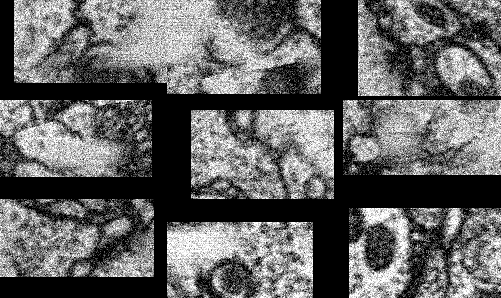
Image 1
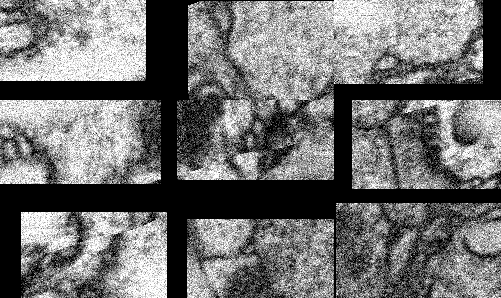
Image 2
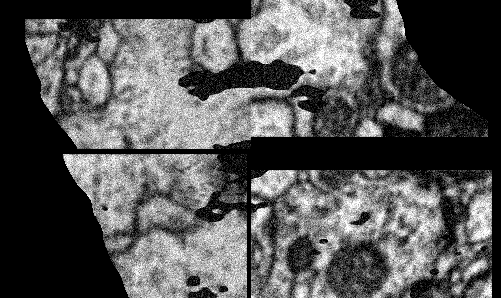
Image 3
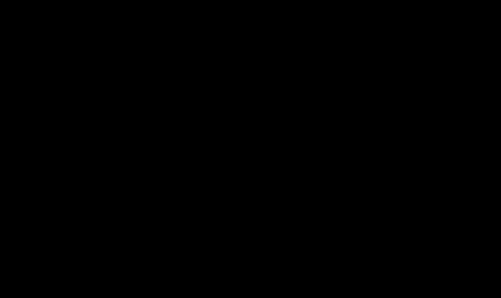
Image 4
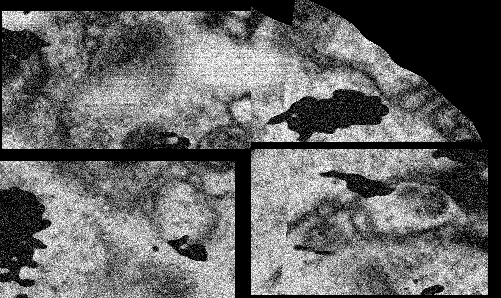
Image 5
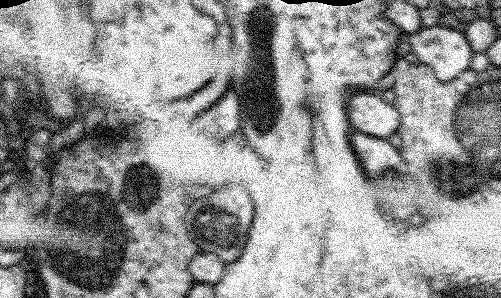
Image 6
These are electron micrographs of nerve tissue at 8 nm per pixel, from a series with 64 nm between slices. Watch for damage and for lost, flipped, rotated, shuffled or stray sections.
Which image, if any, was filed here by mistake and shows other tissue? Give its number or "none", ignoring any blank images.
none

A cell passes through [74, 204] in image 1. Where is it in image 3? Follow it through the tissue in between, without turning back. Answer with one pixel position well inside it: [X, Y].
[110, 38]

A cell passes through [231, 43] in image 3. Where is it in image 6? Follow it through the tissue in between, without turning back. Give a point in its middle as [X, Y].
[367, 115]

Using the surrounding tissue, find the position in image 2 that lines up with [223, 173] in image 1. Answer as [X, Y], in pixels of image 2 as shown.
[380, 53]

